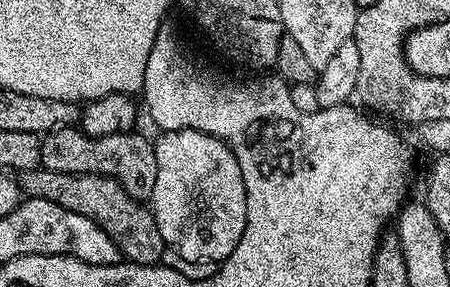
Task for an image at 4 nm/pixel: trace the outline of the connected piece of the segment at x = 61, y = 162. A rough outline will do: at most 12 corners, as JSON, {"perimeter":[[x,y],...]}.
{"perimeter":[[61,128],[40,140],[43,169],[113,178],[137,200],[158,180],[137,132],[92,138]]}

